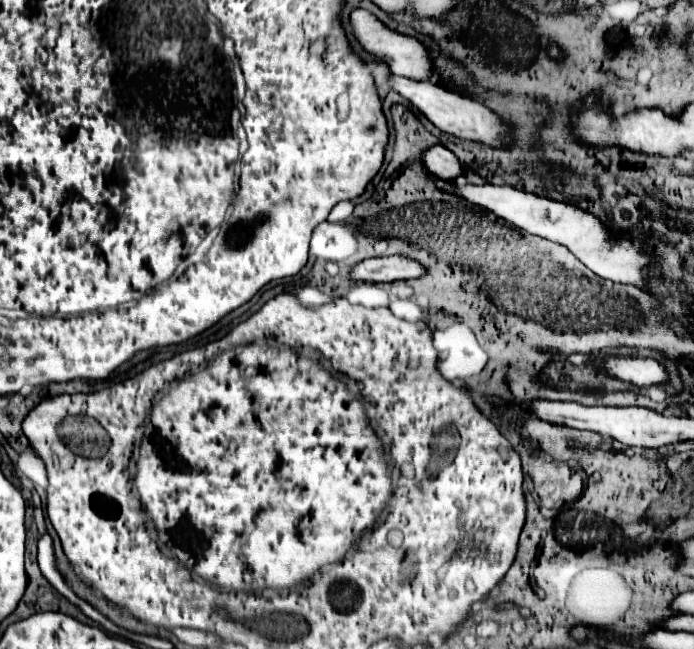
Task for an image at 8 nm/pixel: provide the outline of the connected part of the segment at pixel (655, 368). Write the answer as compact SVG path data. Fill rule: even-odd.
M606 357L606 361L602 361L600 367L604 371L608 371L610 375L614 375L622 381L628 381L636 387L648 387L654 383L664 383L668 379L662 361L656 361L656 359Z

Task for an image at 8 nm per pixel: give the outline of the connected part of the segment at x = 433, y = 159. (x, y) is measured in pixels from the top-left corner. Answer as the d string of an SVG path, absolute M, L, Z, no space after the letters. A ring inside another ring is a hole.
M434 145L422 155L424 165L442 181L450 183L466 183L464 179L464 167L460 165L458 157L446 149L444 145Z

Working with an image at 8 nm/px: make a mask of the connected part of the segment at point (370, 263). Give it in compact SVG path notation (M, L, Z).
M390 255L378 259L366 259L352 269L354 279L372 283L390 283L398 279L418 279L426 273L426 267L406 255Z

